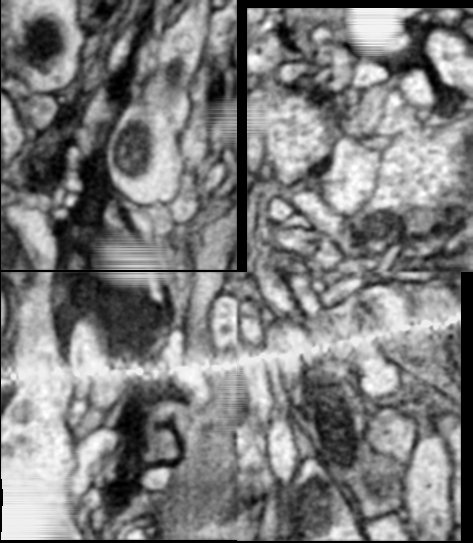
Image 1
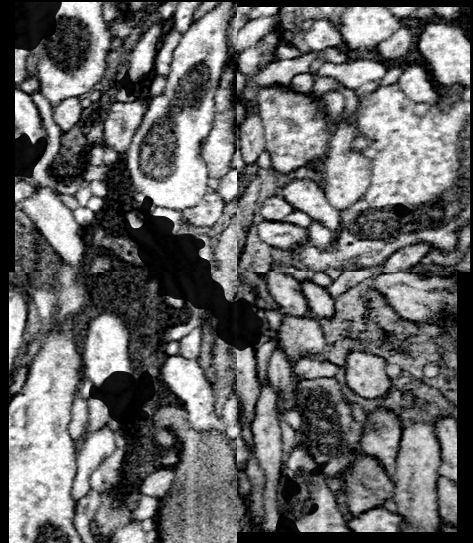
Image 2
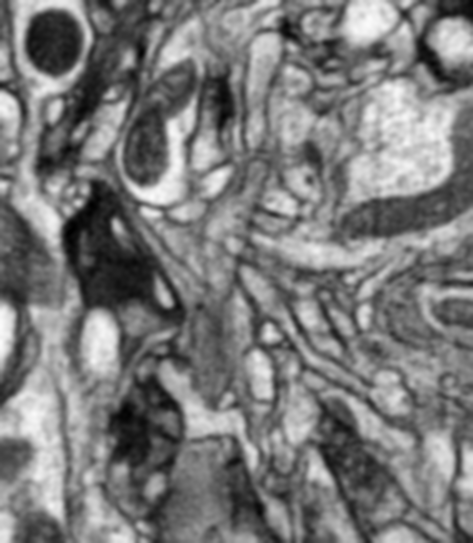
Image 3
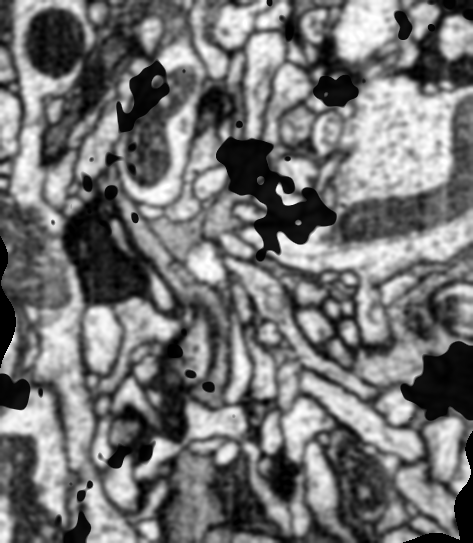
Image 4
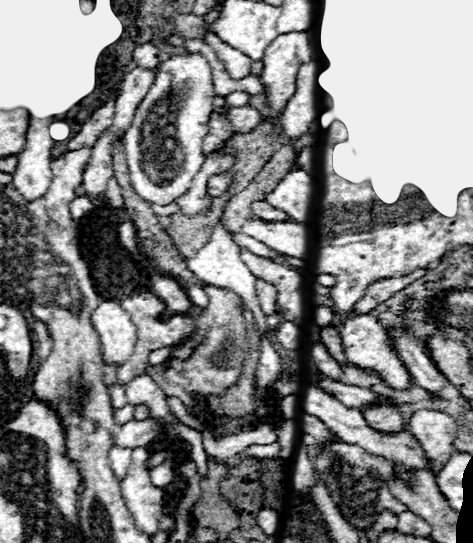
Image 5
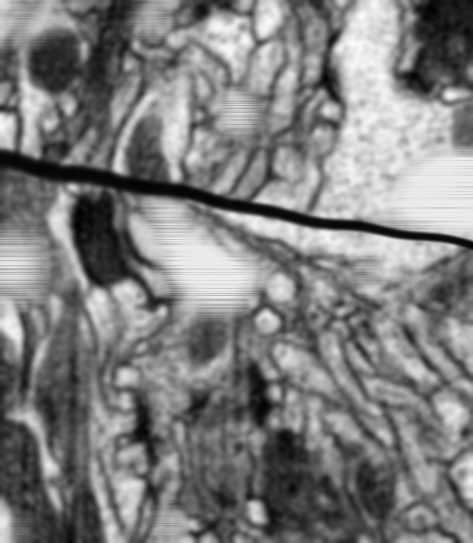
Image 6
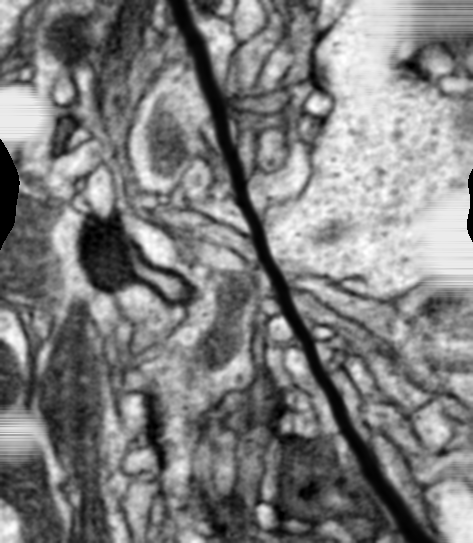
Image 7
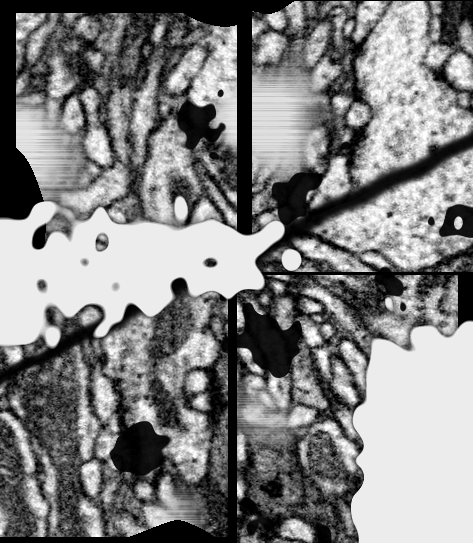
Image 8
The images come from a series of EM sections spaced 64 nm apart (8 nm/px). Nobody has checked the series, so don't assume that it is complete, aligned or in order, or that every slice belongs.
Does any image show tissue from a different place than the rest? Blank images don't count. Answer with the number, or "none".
none

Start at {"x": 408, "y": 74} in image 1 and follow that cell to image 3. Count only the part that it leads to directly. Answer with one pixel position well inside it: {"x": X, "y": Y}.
{"x": 423, "y": 73}

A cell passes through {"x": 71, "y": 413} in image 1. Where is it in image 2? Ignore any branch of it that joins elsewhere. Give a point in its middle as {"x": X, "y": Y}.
{"x": 79, "y": 412}

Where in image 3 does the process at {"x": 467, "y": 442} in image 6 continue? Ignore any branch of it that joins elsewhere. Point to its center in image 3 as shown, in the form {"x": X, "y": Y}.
{"x": 375, "y": 428}

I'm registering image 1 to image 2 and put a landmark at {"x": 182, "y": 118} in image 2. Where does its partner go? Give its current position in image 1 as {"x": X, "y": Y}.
{"x": 158, "y": 115}

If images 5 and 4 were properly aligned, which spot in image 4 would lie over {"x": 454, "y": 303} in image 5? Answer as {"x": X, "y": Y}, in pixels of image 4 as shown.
{"x": 471, "y": 304}

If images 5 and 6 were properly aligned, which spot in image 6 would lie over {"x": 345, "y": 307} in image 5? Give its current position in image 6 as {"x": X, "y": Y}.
{"x": 371, "y": 296}

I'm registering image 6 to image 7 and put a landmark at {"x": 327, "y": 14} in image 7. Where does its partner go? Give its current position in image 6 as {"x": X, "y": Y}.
{"x": 338, "y": 18}

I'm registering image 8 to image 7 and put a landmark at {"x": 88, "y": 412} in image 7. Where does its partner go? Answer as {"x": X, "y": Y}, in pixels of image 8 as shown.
{"x": 63, "y": 398}

